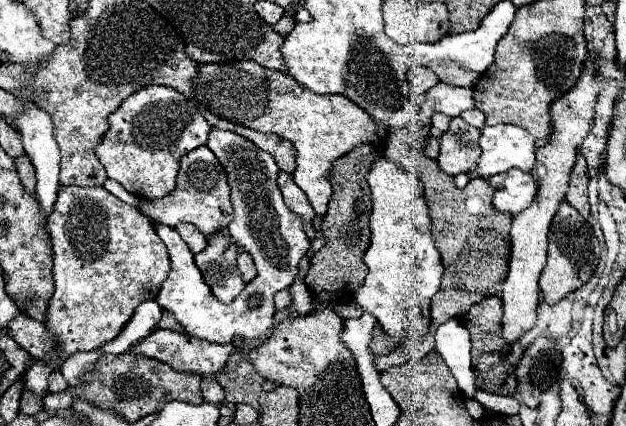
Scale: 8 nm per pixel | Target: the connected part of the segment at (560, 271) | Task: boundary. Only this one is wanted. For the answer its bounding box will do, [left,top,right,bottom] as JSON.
[539,201,601,305]

